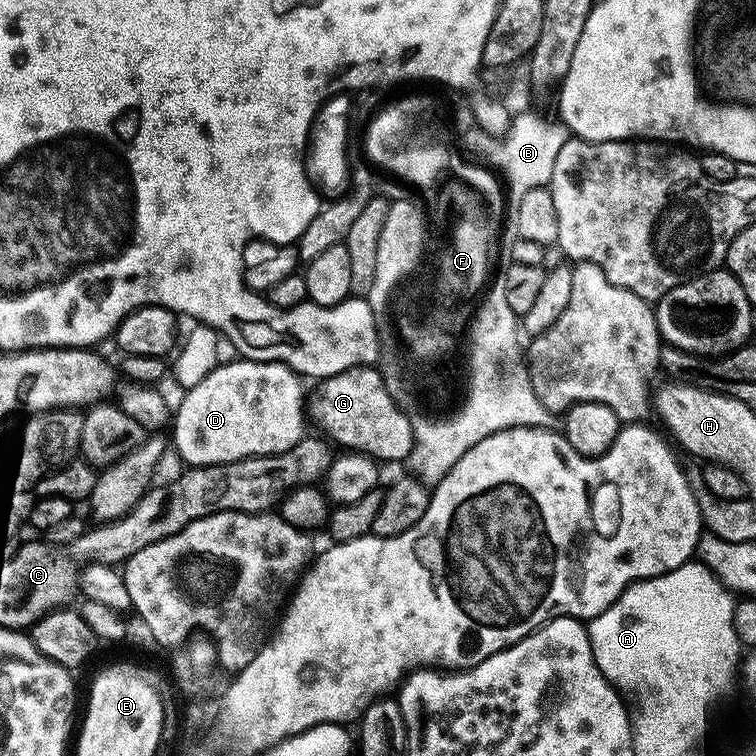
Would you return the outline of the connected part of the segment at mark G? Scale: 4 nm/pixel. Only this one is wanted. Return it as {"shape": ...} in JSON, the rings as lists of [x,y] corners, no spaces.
{"shape":[[[375,367],[351,368],[342,374],[328,376],[315,387],[316,393],[313,396],[311,393],[306,408],[311,423],[313,420],[329,441],[337,445],[340,443],[344,450],[363,452],[377,462],[407,461],[412,453],[412,424],[408,414],[400,410],[390,398]]]}

